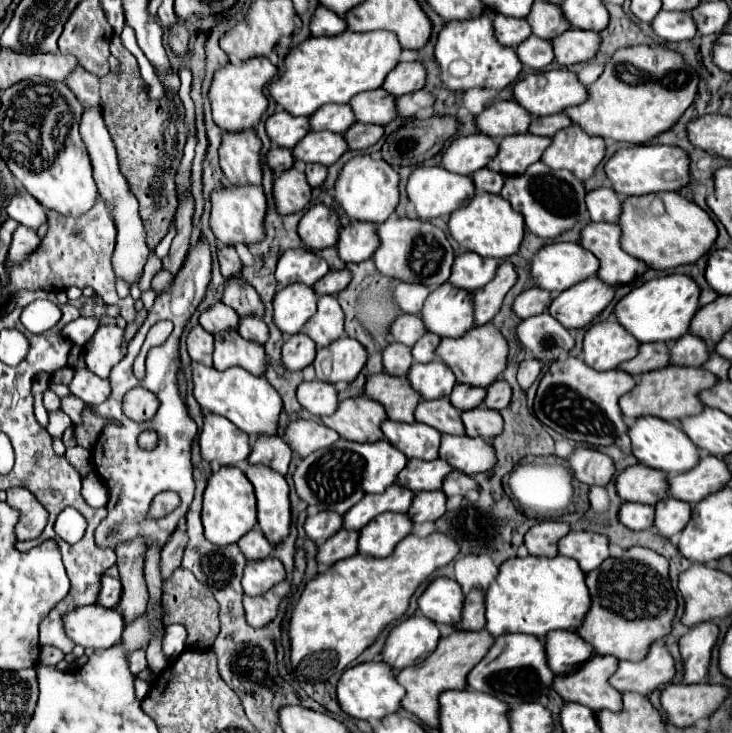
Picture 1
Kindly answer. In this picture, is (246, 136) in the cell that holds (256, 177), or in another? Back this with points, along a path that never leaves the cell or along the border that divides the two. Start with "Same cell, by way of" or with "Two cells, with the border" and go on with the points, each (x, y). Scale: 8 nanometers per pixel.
Same cell, by way of (243, 151)

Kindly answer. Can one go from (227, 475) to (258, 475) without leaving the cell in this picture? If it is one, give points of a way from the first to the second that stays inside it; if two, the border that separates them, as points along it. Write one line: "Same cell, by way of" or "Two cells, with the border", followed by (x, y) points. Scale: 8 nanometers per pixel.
Two cells, with the border (244, 472), (244, 474), (246, 474), (248, 480), (250, 480), (252, 486), (254, 487), (255, 497), (257, 500), (257, 527)

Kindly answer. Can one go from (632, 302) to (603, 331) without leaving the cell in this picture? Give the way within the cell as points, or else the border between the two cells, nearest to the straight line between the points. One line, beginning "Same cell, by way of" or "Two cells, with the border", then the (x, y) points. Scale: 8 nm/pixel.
Two cells, with the border (614, 319), (617, 320), (626, 329), (626, 332), (629, 332), (632, 336), (634, 336), (634, 338), (638, 340), (639, 343)

